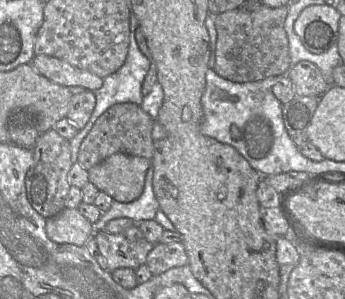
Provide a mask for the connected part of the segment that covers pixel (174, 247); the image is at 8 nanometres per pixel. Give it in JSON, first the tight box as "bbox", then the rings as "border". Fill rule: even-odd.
{"bbox":[146,242,189,276],"border":[[[158,242],[149,252],[146,259],[146,265],[153,276],[162,274],[171,268],[187,264],[189,264],[189,259],[182,242]]]}

